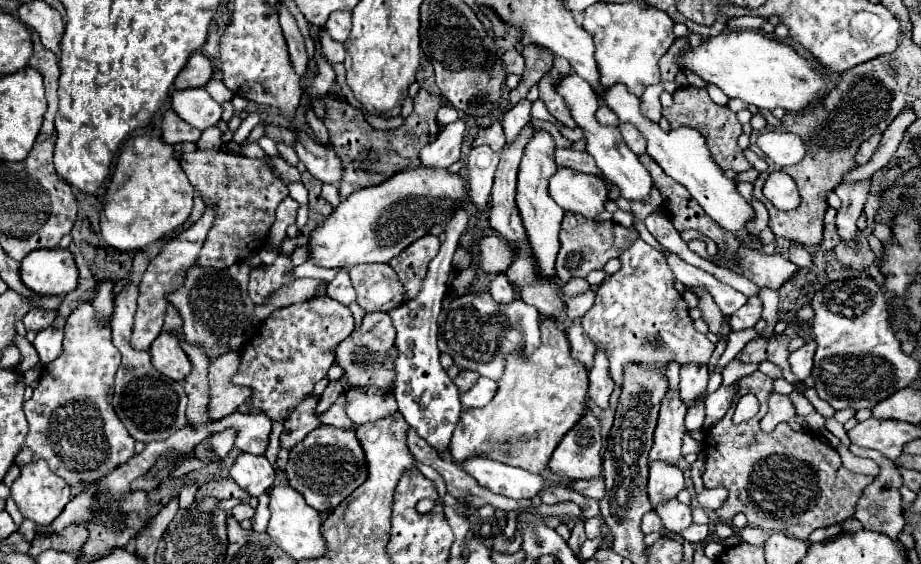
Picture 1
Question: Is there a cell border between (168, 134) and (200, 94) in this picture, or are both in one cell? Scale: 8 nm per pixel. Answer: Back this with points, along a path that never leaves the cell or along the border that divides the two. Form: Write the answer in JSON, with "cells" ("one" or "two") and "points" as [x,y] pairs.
{"cells":"two","points":[[172,109],[184,122],[188,122],[190,126],[202,131]]}

